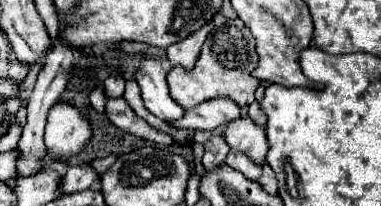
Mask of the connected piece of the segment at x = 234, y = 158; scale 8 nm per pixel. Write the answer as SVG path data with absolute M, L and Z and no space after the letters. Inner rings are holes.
M231 150L231 152L229 152L225 164L231 166L231 168L235 168L235 170L239 170L239 172L243 172L249 180L257 180L257 176L259 176L261 170L263 170L263 168L257 168L257 164L253 164L245 154L241 154L241 152L237 152L237 150Z

